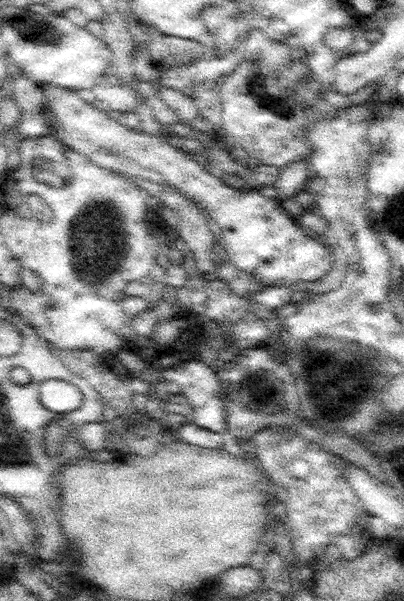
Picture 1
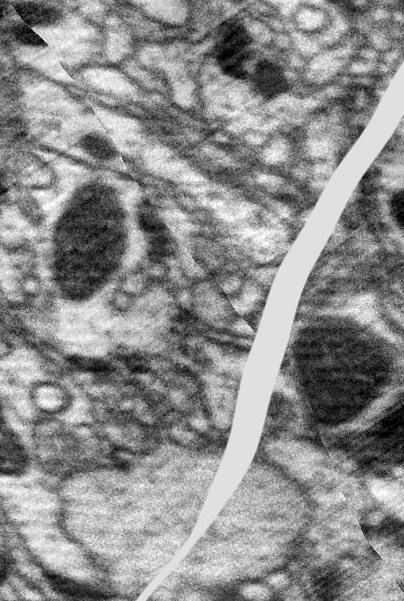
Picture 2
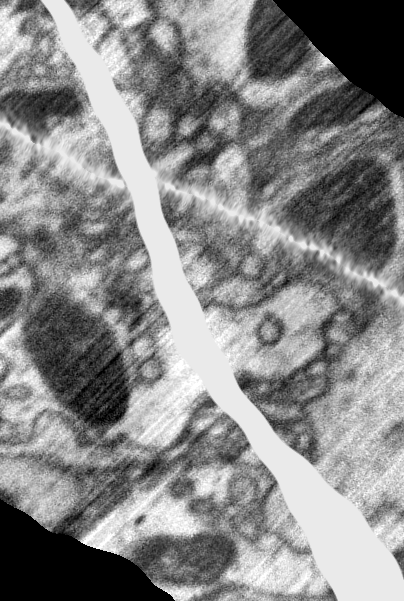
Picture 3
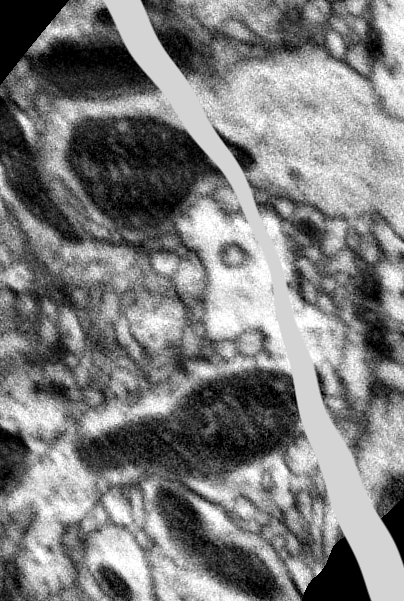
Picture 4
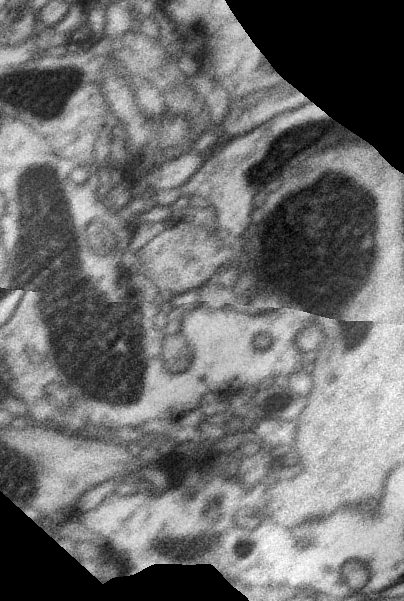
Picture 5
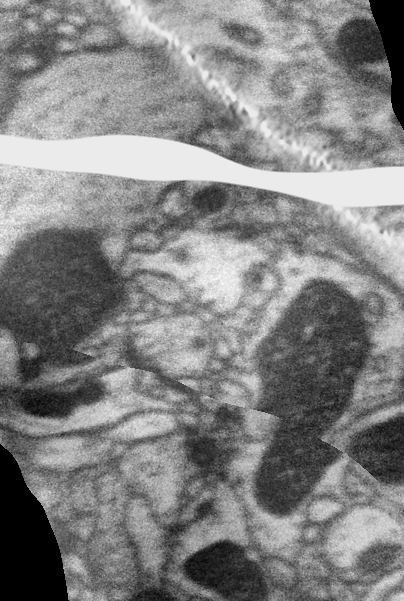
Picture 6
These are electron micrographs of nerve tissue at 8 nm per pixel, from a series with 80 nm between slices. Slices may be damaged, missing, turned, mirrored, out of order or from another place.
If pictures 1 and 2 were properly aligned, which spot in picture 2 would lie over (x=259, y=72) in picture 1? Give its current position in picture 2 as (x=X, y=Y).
(x=235, y=52)

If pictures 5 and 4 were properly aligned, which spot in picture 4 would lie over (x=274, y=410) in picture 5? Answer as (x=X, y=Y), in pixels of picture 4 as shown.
(x=317, y=235)

